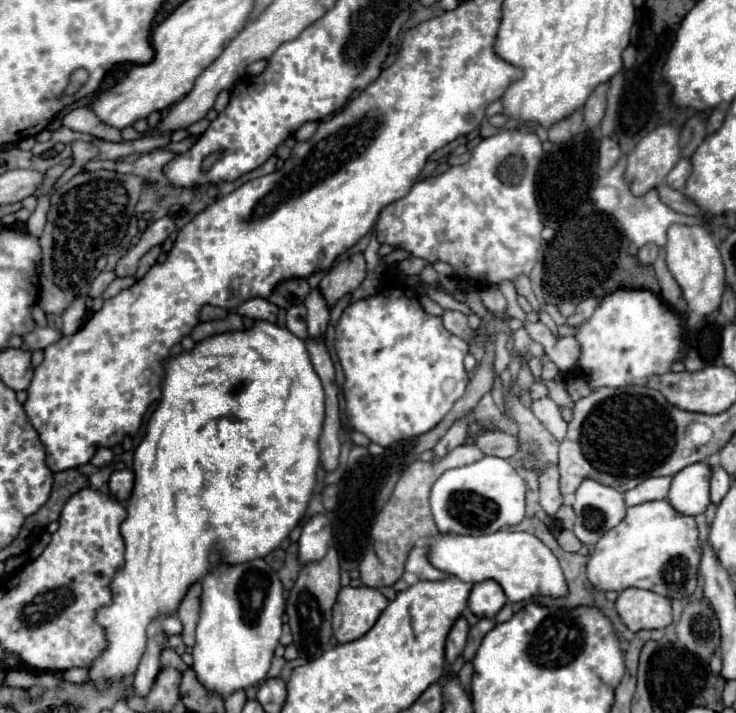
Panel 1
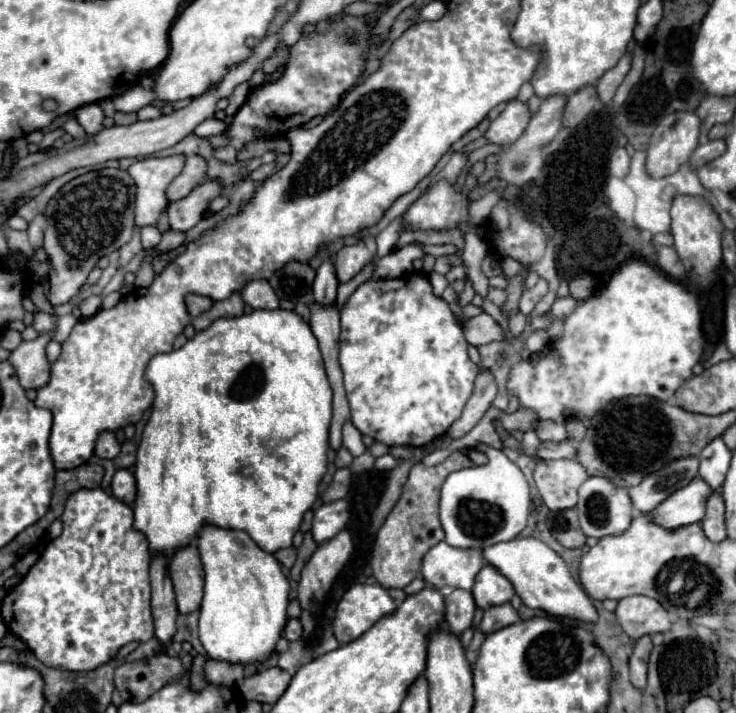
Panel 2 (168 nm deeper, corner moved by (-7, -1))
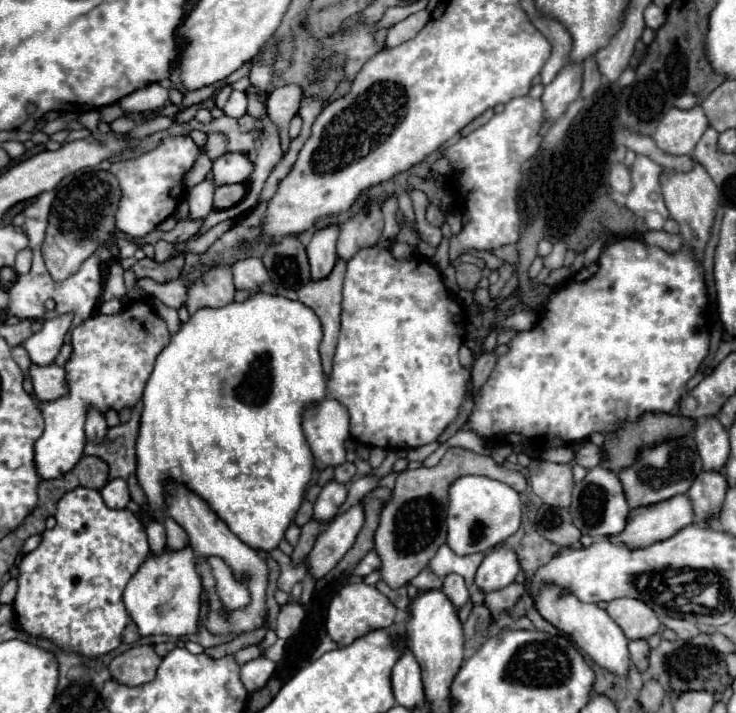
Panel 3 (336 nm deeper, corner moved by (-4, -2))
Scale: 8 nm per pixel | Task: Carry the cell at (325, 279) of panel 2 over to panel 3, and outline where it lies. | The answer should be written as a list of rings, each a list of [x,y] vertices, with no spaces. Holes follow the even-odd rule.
[[[325,226],[313,234],[313,238],[307,246],[313,280],[325,278],[333,270],[333,266],[337,262],[337,252],[335,252],[337,236],[339,236],[339,226]]]

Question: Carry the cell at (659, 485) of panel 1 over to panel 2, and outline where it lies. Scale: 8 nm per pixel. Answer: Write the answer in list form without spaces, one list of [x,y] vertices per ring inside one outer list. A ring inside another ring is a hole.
[[[686,457],[672,461],[664,469],[644,477],[644,481],[636,487],[630,487],[630,497],[634,509],[640,513],[648,513],[660,505],[660,501],[668,499],[674,491],[688,485],[698,475],[698,457]]]

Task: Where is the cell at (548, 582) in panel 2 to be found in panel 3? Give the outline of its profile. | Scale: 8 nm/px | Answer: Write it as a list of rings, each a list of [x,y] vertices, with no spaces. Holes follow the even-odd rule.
[[[545,586],[537,594],[537,610],[539,614],[551,622],[557,630],[569,634],[573,642],[603,670],[625,678],[629,674],[631,658],[625,642],[623,630],[615,624],[615,620],[609,618],[605,610],[601,610],[597,604],[583,604],[575,596],[559,596],[557,586]]]

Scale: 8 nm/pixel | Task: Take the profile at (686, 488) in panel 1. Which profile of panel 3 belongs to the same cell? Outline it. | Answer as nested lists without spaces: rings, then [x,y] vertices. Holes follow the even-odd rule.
[[[679,494],[677,498],[669,498],[669,502],[657,502],[653,506],[631,510],[625,530],[609,540],[629,546],[629,550],[645,548],[671,538],[693,522],[693,506],[685,494]]]

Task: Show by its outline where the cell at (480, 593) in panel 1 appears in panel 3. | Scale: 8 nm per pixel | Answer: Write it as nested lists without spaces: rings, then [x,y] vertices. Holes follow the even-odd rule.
[[[505,546],[503,548],[495,548],[481,562],[481,566],[477,570],[475,584],[483,592],[499,590],[499,588],[511,584],[519,570],[521,570],[519,568],[519,560],[517,560],[517,554],[513,550],[509,550]]]

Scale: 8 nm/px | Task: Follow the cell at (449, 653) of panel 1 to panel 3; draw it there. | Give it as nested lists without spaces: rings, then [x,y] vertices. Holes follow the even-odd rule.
[[[447,574],[443,580],[443,588],[441,588],[449,600],[455,604],[455,608],[461,608],[467,600],[469,600],[469,592],[465,586],[465,580],[459,574]]]

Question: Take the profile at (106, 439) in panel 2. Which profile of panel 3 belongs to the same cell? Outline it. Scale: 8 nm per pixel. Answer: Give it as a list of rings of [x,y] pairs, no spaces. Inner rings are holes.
[[[89,408],[87,410],[87,416],[85,416],[85,432],[87,432],[87,438],[93,440],[93,442],[101,442],[105,438],[105,430],[107,430],[105,416],[97,408]]]

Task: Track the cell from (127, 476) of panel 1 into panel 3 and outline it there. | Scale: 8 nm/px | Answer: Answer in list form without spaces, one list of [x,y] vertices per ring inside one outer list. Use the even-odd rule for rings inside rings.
[[[121,478],[109,480],[109,482],[105,484],[105,488],[101,490],[101,496],[103,496],[103,500],[105,500],[105,504],[107,504],[109,508],[125,508],[127,502],[131,500],[127,482],[121,480]]]

